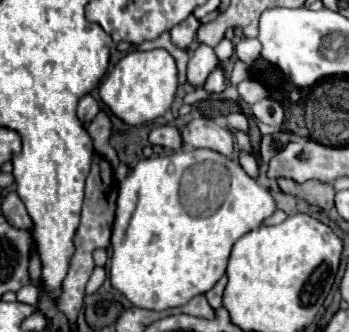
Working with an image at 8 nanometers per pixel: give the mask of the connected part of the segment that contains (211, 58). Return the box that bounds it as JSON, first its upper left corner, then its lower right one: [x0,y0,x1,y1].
[187,44,219,86]

